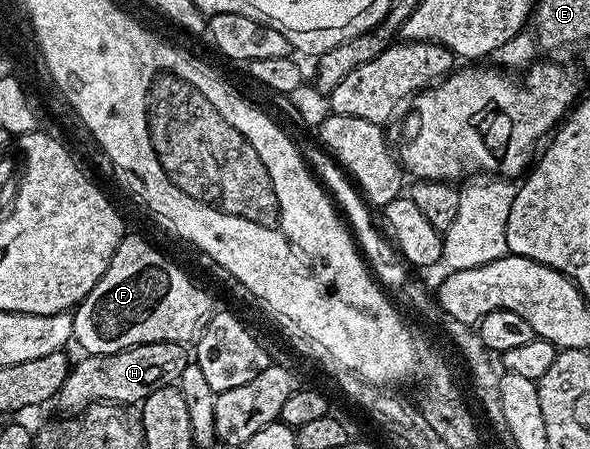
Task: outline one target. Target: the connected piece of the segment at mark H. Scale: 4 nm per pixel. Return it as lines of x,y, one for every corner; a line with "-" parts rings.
147,342
127,347
115,354
86,354
79,363
74,362
57,394
57,402
67,411
77,415
92,403
113,402
135,405
161,387
178,382
183,369
191,361
191,353
184,344
177,342

